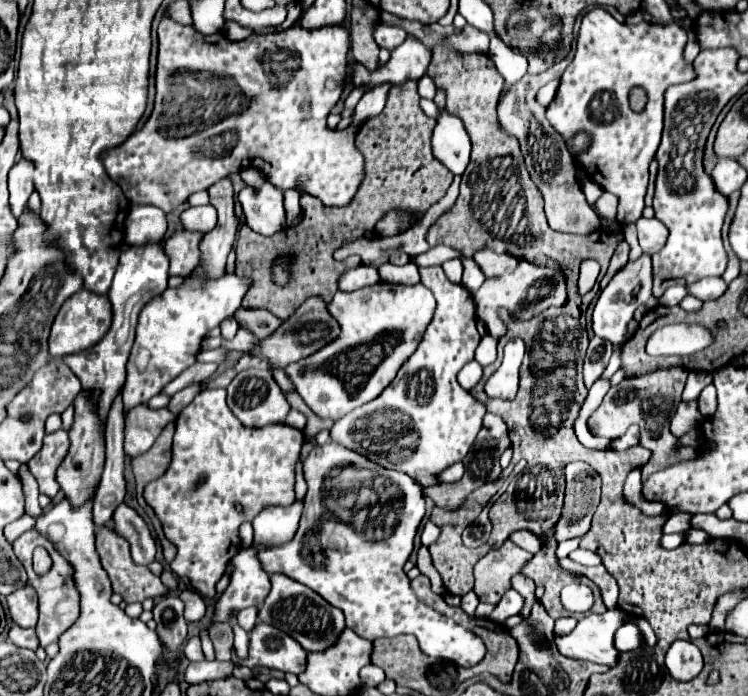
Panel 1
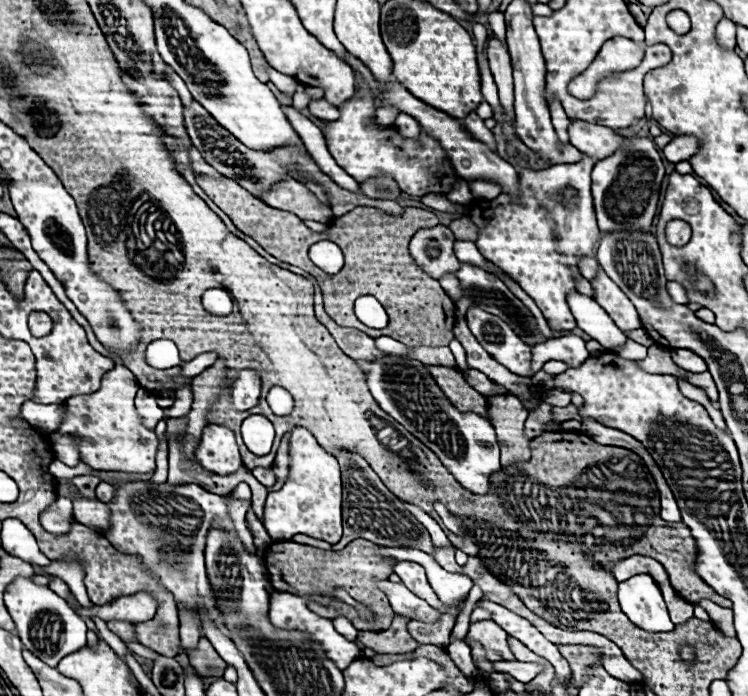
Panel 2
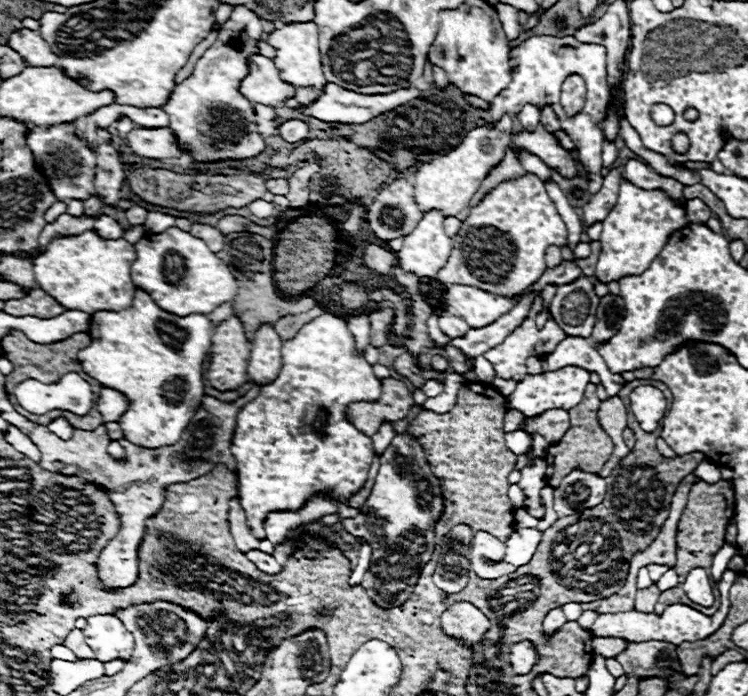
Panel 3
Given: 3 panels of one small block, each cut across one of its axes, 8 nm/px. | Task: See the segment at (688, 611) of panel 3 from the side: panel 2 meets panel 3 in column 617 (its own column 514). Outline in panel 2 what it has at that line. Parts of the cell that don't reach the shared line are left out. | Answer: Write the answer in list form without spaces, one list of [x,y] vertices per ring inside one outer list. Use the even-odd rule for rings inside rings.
[[[482,600],[482,602],[478,602],[478,606],[488,608],[488,610],[492,612],[492,620],[494,620],[496,624],[500,624],[510,636],[514,636],[516,640],[520,640],[524,646],[528,646],[528,648],[530,648],[532,652],[536,652],[538,656],[548,658],[548,660],[554,664],[556,676],[558,676],[560,680],[568,680],[568,678],[570,678],[570,674],[572,674],[572,672],[570,672],[570,666],[568,666],[568,662],[560,656],[558,648],[556,648],[552,642],[548,642],[528,620],[524,620],[522,616],[518,616],[518,614],[510,612],[508,608],[504,608],[504,606],[500,606],[500,604],[494,604],[494,602]]]

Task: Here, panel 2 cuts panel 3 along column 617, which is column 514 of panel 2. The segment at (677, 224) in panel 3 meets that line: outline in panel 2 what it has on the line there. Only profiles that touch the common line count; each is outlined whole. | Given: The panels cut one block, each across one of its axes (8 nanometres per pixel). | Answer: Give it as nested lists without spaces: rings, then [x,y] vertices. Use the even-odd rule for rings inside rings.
[[[584,154],[582,160],[574,164],[556,164],[544,170],[526,168],[520,172],[520,202],[514,202],[508,196],[500,194],[494,200],[474,200],[470,206],[470,218],[480,228],[480,236],[476,242],[478,250],[486,256],[486,260],[496,264],[510,278],[514,278],[522,286],[522,290],[536,302],[536,306],[542,310],[550,326],[558,330],[572,330],[576,326],[574,316],[566,302],[566,294],[576,288],[568,264],[572,268],[578,268],[576,262],[578,256],[592,256],[592,246],[600,236],[594,202],[592,202],[592,180],[590,180],[590,172],[594,164],[596,164],[594,158],[588,158]]]

